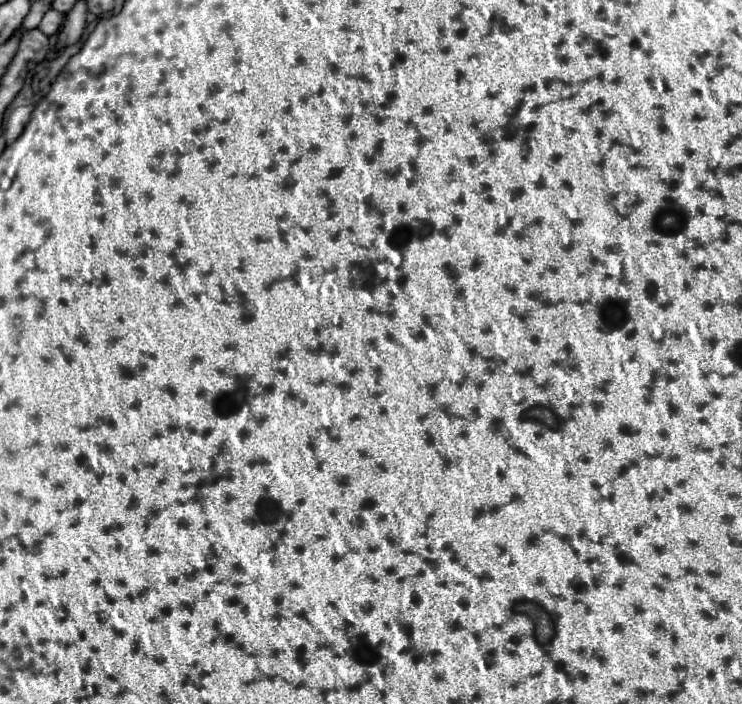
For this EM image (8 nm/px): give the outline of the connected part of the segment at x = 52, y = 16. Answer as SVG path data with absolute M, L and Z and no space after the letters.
M47 10L45 12L45 16L43 16L43 20L41 20L41 24L39 24L39 30L43 32L43 34L47 34L47 36L51 36L51 34L55 34L59 28L61 28L61 24L63 24L63 14L61 12L57 12L57 10Z

